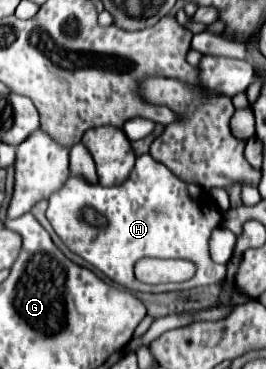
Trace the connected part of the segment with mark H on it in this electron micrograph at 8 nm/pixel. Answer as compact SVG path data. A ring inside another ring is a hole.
M149 153L139 155L137 163L131 171L131 175L117 187L103 187L103 185L89 185L83 177L69 177L67 183L49 197L49 209L47 219L53 225L55 233L61 237L61 241L79 257L83 257L87 263L103 271L111 281L131 289L131 291L149 291L149 293L163 293L163 291L183 291L193 289L199 285L213 285L217 281L225 281L227 267L217 265L209 257L209 235L215 227L221 225L221 213L217 211L215 203L211 201L209 193L205 193L201 187L193 183L181 181L177 175L173 175L163 163L155 161ZM81 209L95 209L99 215L105 217L105 227L93 227L87 221L81 219ZM141 257L159 257L159 259L187 259L197 265L197 273L193 279L185 283L167 283L167 285L143 285L135 279L133 267Z

